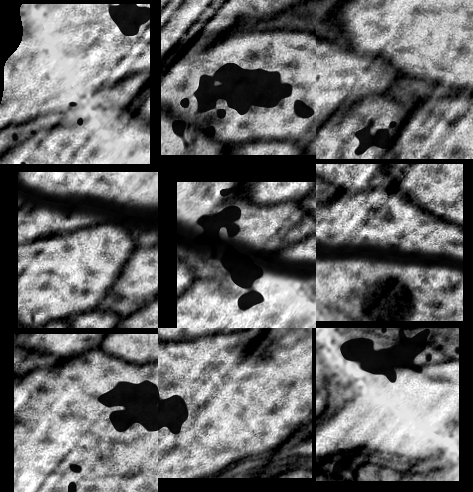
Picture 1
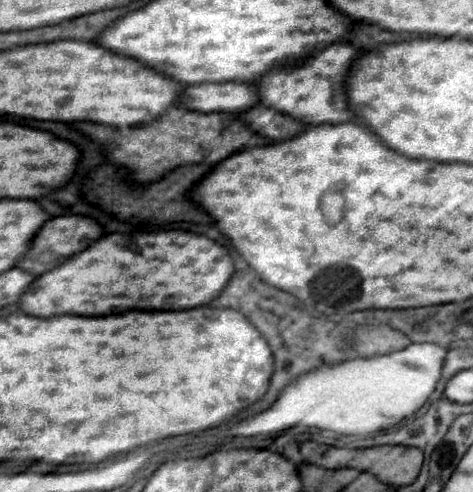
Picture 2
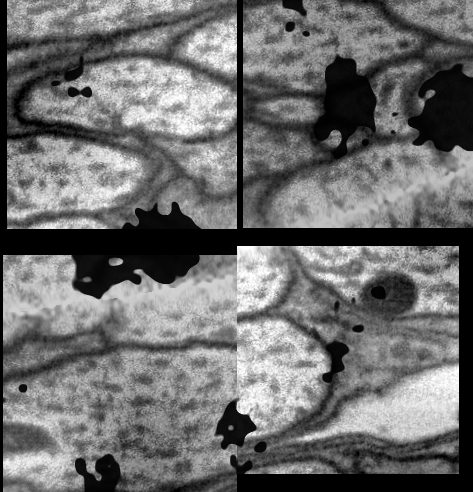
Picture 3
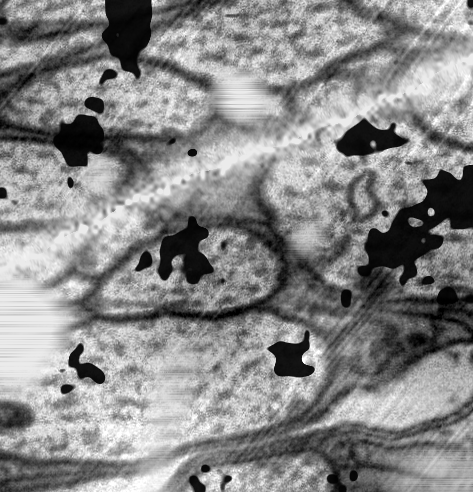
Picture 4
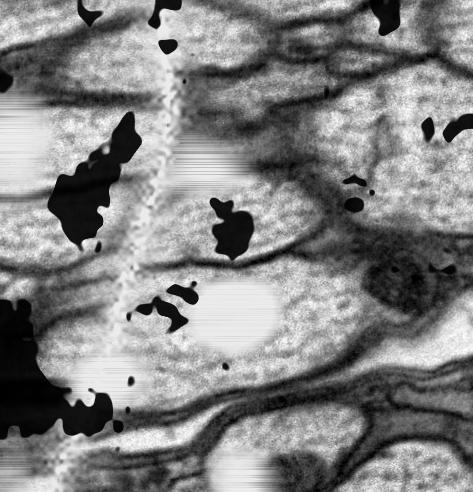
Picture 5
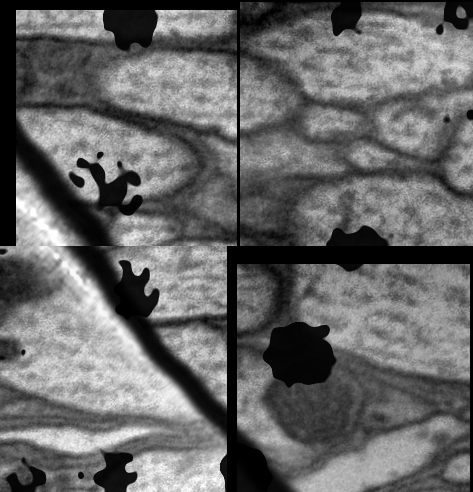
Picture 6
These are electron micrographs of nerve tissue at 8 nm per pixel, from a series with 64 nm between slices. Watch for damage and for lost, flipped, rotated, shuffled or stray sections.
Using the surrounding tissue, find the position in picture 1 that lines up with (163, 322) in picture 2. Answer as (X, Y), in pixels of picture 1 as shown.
(235, 344)

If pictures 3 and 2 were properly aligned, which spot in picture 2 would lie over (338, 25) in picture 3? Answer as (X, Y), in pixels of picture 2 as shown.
(284, 11)

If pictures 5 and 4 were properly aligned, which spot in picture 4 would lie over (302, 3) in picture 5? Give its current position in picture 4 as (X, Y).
(265, 70)

